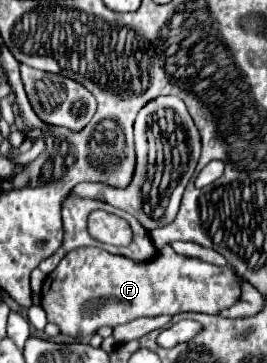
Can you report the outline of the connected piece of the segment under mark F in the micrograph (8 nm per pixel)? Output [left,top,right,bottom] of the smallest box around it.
[41,245,241,337]

